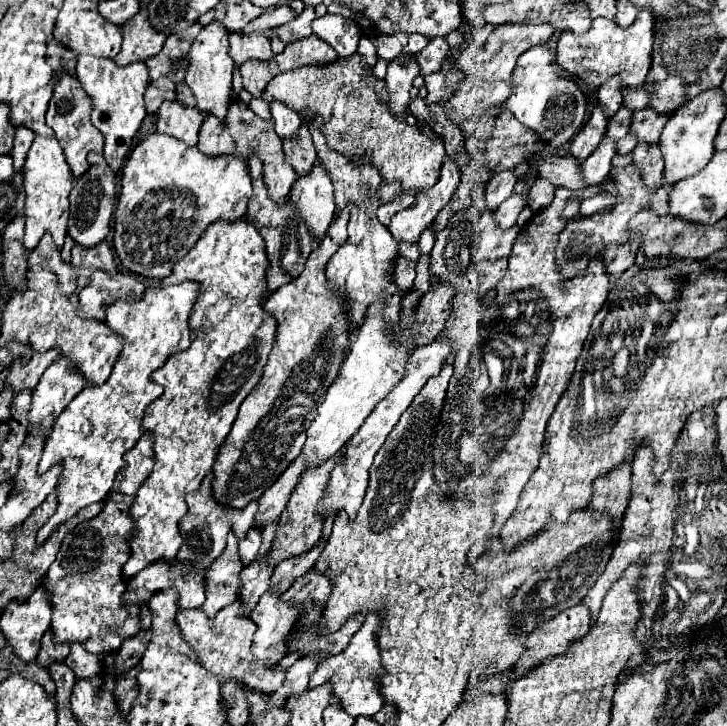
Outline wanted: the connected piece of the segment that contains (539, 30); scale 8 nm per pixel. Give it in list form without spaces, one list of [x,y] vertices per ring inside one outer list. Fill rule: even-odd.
[[[516,22],[516,24],[504,24],[504,26],[494,26],[486,46],[472,46],[464,48],[460,52],[460,56],[456,58],[458,68],[462,68],[462,72],[466,76],[470,76],[470,68],[474,74],[480,74],[484,80],[510,80],[512,78],[512,70],[516,66],[516,60],[522,52],[526,52],[528,48],[536,46],[536,44],[546,44],[550,40],[550,36],[554,34],[554,28],[550,24],[524,24],[524,22]]]

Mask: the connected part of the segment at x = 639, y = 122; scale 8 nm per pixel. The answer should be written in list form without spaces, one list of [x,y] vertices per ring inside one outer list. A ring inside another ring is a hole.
[[[646,106],[646,108],[634,112],[630,130],[636,132],[638,142],[656,144],[658,138],[660,138],[662,128],[664,128],[664,124],[670,120],[670,116],[672,116],[672,114],[658,114],[658,112],[654,112],[654,110],[650,110],[650,108]]]

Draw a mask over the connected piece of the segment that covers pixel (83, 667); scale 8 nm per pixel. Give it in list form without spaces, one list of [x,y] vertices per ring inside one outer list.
[[[72,644],[72,650],[64,662],[74,670],[76,678],[92,678],[100,672],[100,656],[90,654],[82,644]]]

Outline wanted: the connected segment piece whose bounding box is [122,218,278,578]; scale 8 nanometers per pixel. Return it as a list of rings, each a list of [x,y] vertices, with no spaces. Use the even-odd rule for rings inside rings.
[[[246,218],[234,222],[214,222],[196,242],[196,246],[174,266],[174,272],[162,280],[166,284],[180,284],[182,280],[196,280],[202,286],[202,294],[190,314],[190,332],[192,344],[188,350],[172,354],[168,362],[152,374],[152,380],[164,388],[164,394],[158,402],[152,402],[144,414],[144,430],[154,434],[154,452],[158,462],[154,464],[152,474],[136,492],[136,500],[130,508],[134,516],[134,536],[130,540],[130,560],[124,564],[124,578],[132,578],[142,568],[156,560],[174,560],[184,538],[180,534],[180,518],[186,514],[186,494],[198,490],[204,476],[212,470],[214,460],[218,458],[218,450],[230,434],[230,426],[238,414],[238,406],[244,398],[254,390],[258,378],[262,378],[262,370],[268,362],[270,350],[274,346],[278,320],[264,310],[268,286],[266,286],[266,270],[270,268],[270,260],[266,254],[266,246],[252,222]]]

